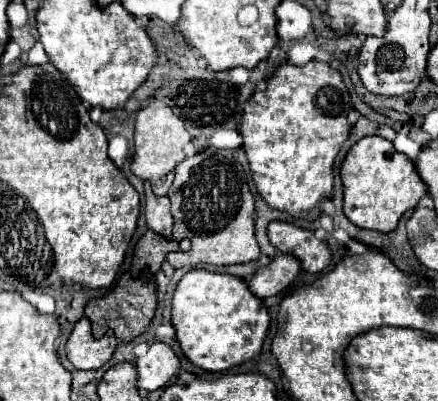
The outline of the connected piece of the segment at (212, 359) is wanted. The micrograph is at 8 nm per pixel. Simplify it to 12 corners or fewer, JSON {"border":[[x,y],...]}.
{"border":[[193,269],[173,293],[183,355],[227,371],[259,355],[269,313],[247,283]]}

